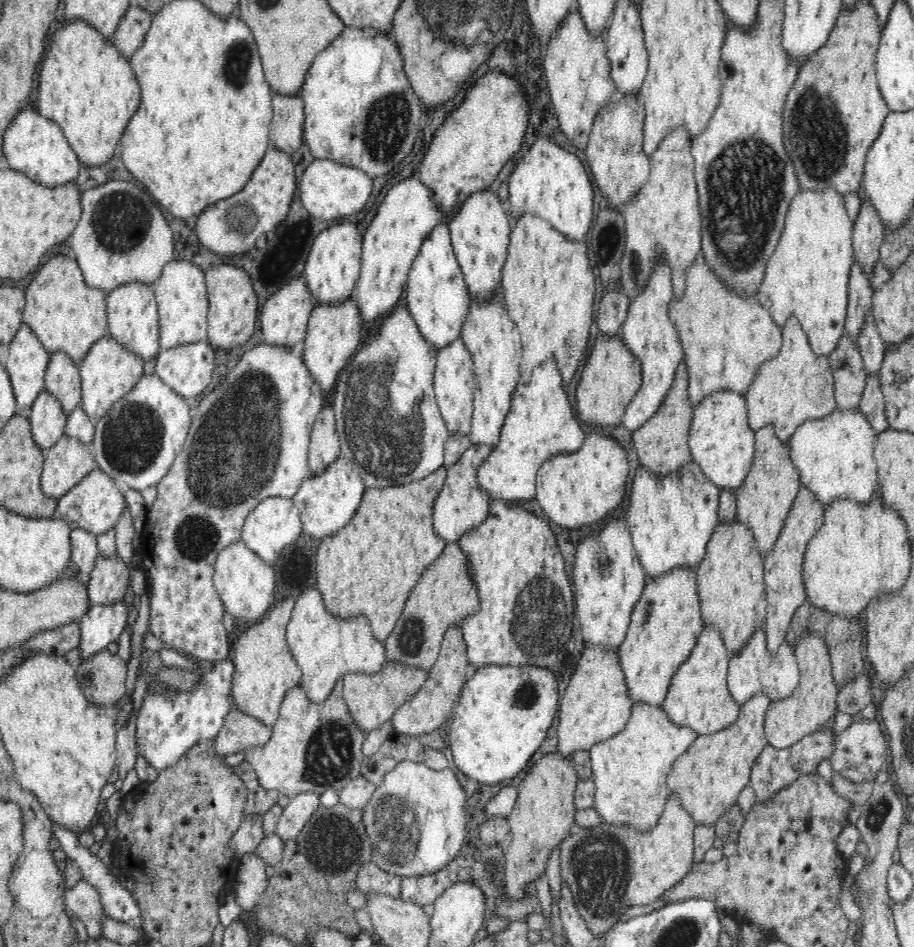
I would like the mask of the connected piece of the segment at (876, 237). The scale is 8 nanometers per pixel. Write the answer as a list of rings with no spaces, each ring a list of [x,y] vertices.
[[[861,194],[860,210],[853,224],[852,240],[855,260],[870,279],[880,259],[885,228],[871,202]]]

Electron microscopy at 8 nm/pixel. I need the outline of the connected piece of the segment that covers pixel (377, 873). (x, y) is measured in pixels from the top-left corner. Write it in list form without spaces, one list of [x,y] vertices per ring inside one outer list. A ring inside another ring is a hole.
[[[372,861],[360,868],[356,884],[358,884],[357,888],[364,893],[383,892],[394,898],[398,898],[402,894],[401,878],[390,877],[389,873],[384,873]]]

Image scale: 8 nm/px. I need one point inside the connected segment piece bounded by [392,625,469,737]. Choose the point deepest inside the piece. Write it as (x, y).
(432, 706)

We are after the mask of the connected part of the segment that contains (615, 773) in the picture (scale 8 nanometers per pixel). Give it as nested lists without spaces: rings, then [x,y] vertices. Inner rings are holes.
[[[636,702],[625,727],[608,740],[602,740],[589,750],[595,784],[594,809],[603,822],[628,825],[640,833],[656,827],[668,796],[667,778],[674,760],[690,748],[697,734],[674,726],[662,708],[652,708]]]

